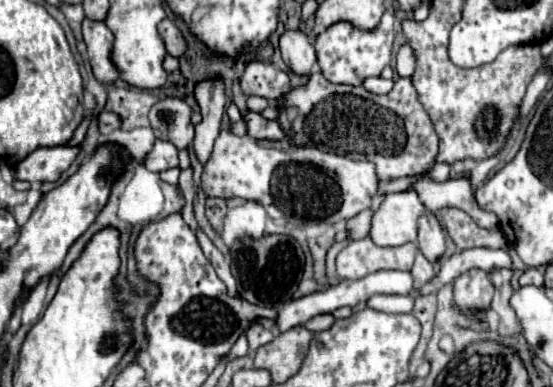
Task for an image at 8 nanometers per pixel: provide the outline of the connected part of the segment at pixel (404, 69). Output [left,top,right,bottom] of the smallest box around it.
[396,44,414,76]

